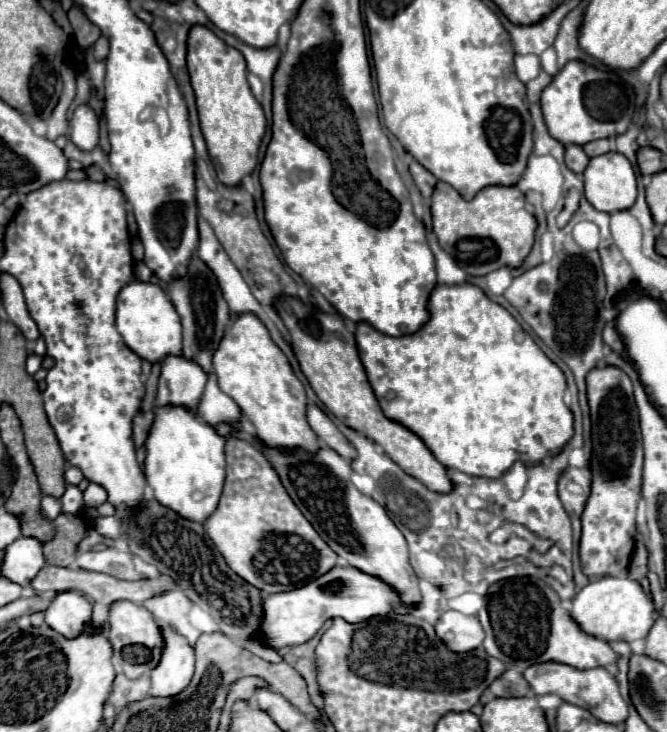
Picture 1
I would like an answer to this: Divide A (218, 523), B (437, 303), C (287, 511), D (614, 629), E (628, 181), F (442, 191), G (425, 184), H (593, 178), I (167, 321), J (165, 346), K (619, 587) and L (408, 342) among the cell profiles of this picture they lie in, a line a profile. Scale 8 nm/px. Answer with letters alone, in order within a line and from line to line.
A C
B L
D K
E H
F
G
I J

